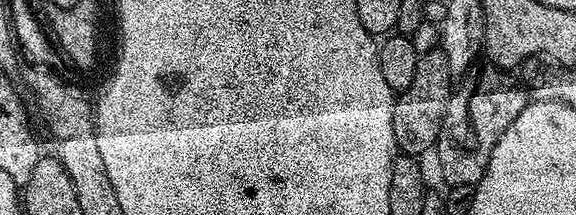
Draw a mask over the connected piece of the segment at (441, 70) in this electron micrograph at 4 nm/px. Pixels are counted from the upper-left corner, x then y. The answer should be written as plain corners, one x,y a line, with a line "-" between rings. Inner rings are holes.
438,49
417,56
415,78
411,85
407,85
407,89
393,100
393,136
400,154
419,157
425,151
432,151
438,146
437,138
441,135
445,114
448,113
449,107
451,111
449,78
451,72
444,51

